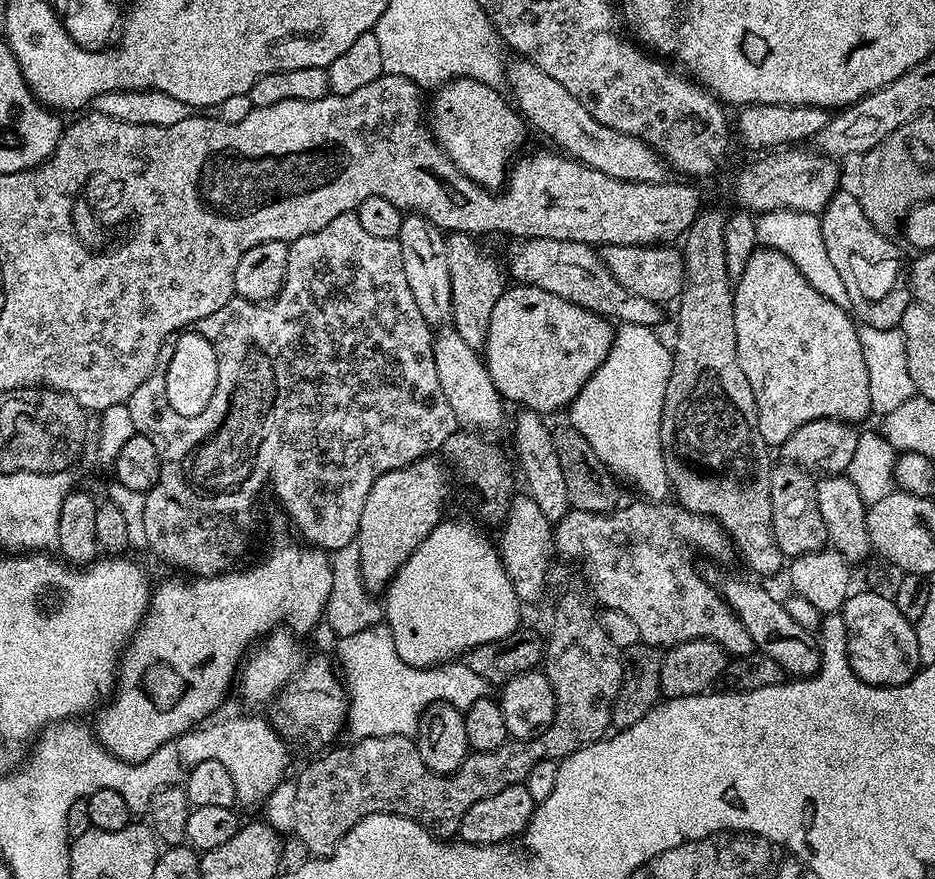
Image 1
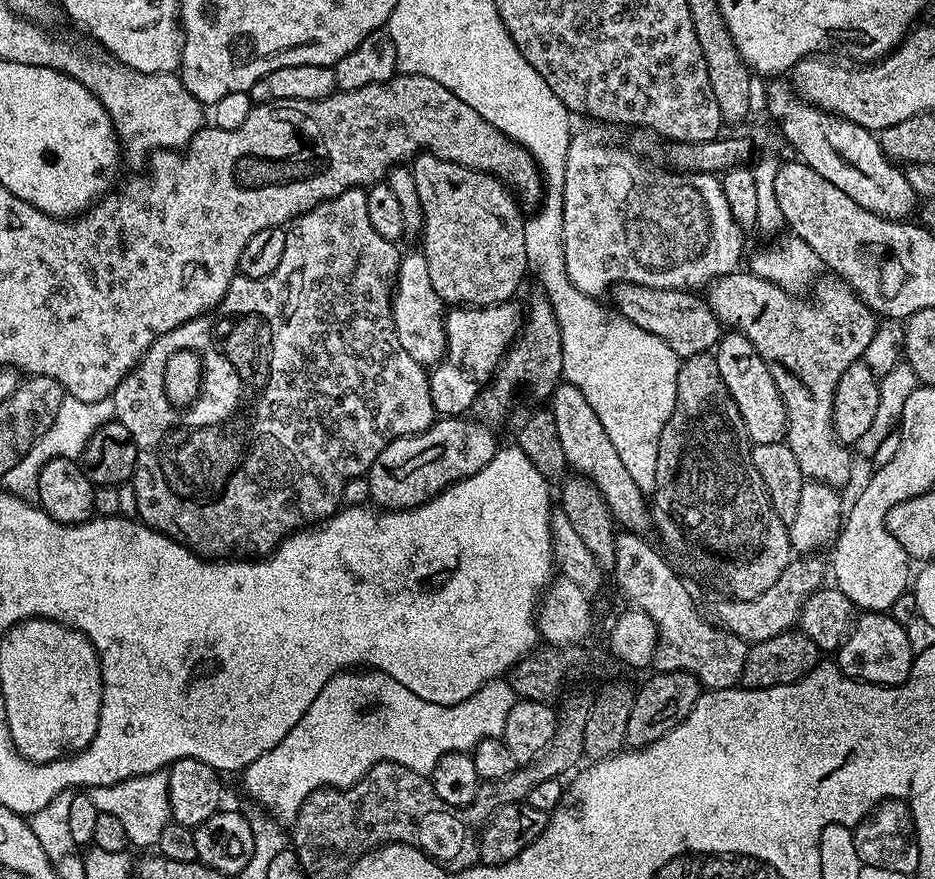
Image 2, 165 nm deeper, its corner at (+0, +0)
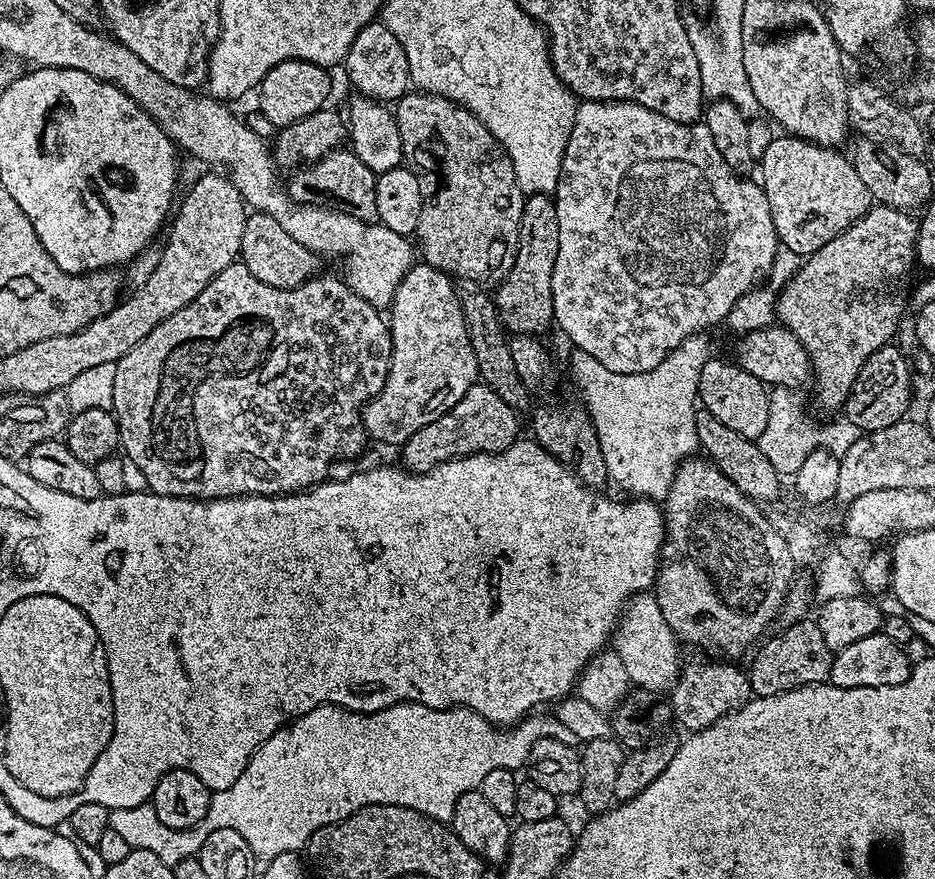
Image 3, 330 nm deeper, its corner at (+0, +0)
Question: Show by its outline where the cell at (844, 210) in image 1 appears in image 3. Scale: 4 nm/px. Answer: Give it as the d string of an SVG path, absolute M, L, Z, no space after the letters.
M780 134L758 158L759 179L766 202L770 202L777 241L802 258L838 238L841 230L849 228L873 207L873 198L862 178L858 178L858 170L854 170L851 159L842 153L813 144L811 140Z

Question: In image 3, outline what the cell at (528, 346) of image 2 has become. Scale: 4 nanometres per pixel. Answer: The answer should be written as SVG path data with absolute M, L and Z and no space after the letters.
M533 192L522 206L514 266L494 292L500 320L509 333L539 337L554 324L554 262L558 262L558 210L549 193Z

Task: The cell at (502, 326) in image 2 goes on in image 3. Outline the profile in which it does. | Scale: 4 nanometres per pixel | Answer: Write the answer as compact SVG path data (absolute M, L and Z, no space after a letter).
M416 262L404 275L398 290L392 296L392 357L388 377L380 393L364 405L362 413L364 431L371 439L373 436L384 444L404 445L415 432L422 430L422 426L430 426L430 422L442 418L442 414L446 414L446 410L450 410L450 406L454 406L454 402L458 402L458 398L462 398L462 394L466 394L466 390L477 383L474 350L470 346L470 334L466 334L466 322L455 286L457 287L442 270Z

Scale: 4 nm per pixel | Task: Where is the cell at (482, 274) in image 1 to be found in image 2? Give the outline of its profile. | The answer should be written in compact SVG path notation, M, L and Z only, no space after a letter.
M421 154L411 161L410 167L422 206L422 218L424 219L422 229L424 245L422 245L422 251L426 258L426 270L430 270L430 283L434 285L438 298L448 306L467 306L470 308L485 308L487 304L502 304L511 301L513 299L512 295L519 290L520 283L524 280L524 272L526 276L529 271L528 259L526 258L526 234L524 233L526 216L525 213L520 213L522 210L515 195L497 176L492 176L488 172L479 172L473 168L464 168L461 164L455 164L437 156Z

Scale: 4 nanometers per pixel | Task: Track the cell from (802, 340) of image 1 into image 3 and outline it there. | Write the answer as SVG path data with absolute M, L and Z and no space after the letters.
M713 358L706 362L706 366L702 366L699 403L712 417L740 434L742 438L759 441L762 430L766 430L766 418L770 418L769 395L769 389L762 381L754 378L754 374L750 374L735 362L727 364L724 360Z

